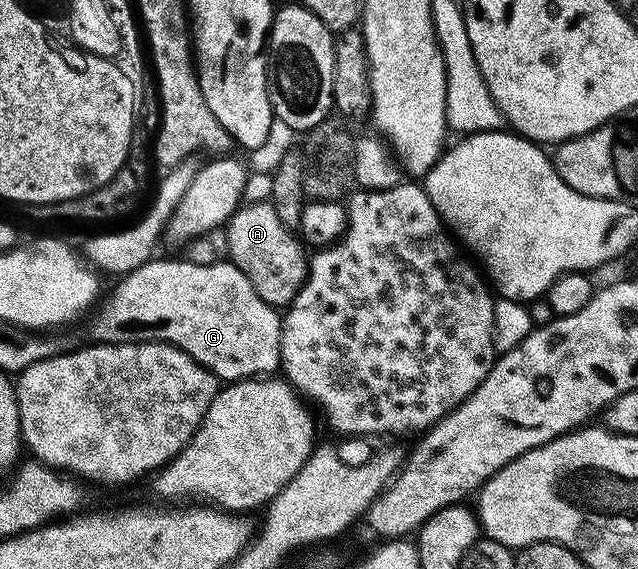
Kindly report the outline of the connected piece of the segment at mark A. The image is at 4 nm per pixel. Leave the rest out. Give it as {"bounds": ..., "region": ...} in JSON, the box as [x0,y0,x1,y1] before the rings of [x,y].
{"bounds":[227,201,310,306],"region":[[[271,201],[241,205],[228,219],[227,230],[227,257],[244,273],[246,280],[254,284],[254,292],[271,306],[291,306],[308,278],[310,254],[305,243],[278,220],[278,212],[274,212]]]}

